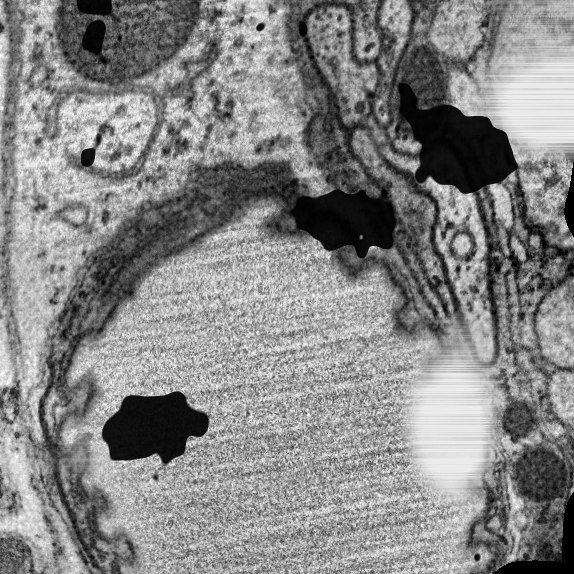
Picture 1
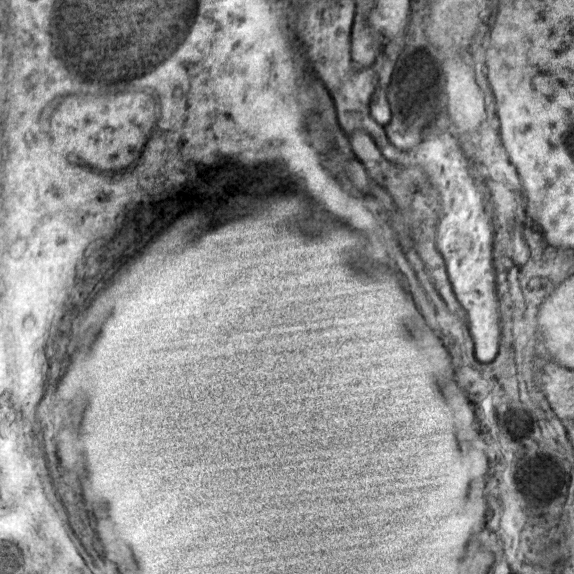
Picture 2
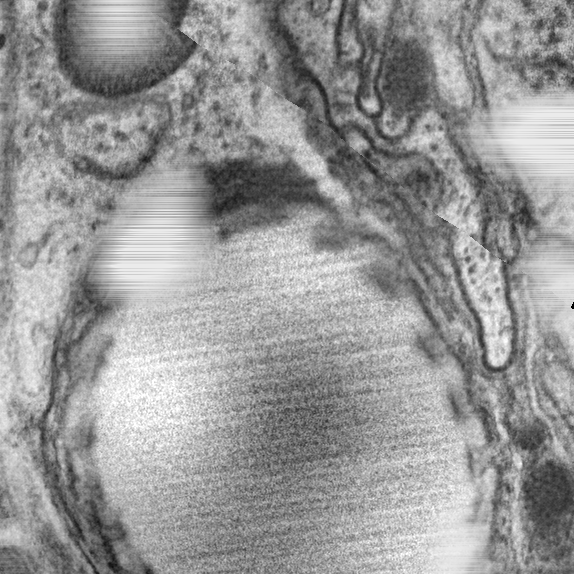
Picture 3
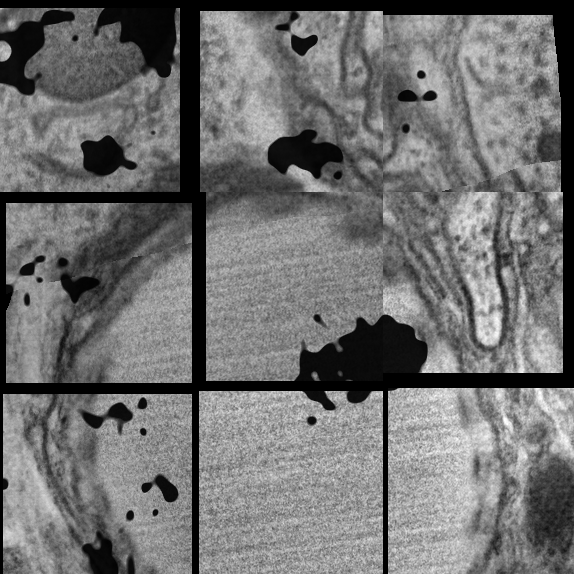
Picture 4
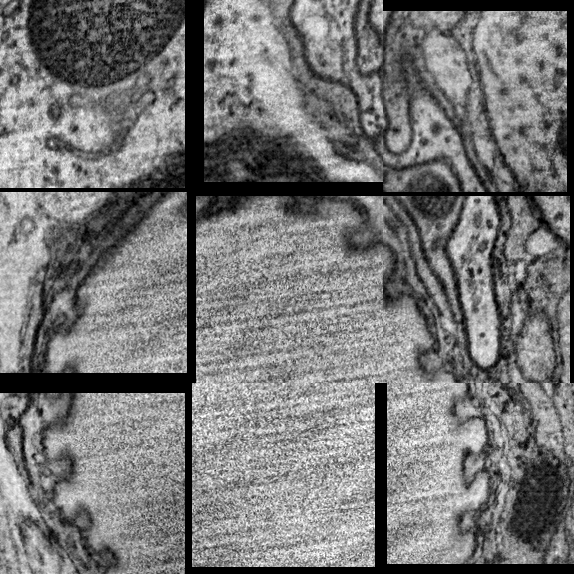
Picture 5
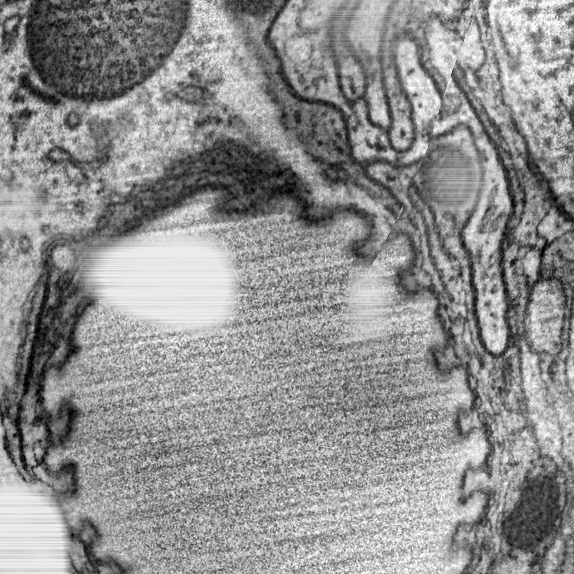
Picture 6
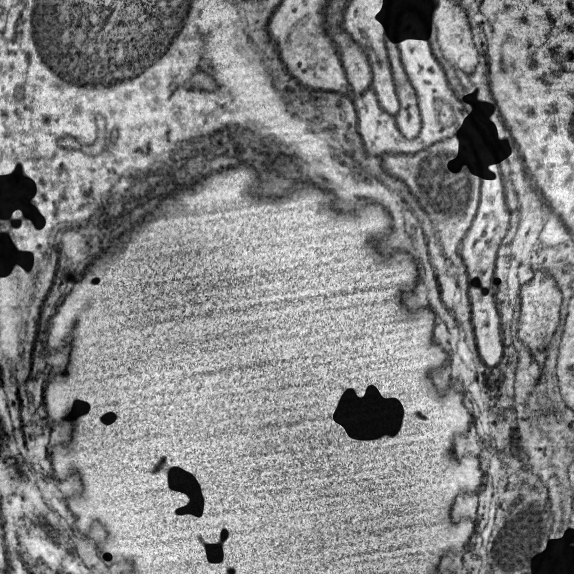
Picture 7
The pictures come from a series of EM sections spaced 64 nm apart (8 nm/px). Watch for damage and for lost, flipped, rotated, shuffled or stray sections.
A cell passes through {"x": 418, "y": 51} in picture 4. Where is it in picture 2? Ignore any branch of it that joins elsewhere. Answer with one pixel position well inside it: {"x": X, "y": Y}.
{"x": 465, "y": 100}

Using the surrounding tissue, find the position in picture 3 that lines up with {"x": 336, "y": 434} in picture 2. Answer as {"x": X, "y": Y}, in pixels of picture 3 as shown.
{"x": 347, "y": 442}

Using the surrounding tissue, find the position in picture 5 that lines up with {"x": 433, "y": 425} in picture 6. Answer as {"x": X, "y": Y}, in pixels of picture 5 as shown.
{"x": 431, "y": 425}

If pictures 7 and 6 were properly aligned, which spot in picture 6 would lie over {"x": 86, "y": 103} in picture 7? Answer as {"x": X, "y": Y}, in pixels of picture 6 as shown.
{"x": 80, "y": 114}

